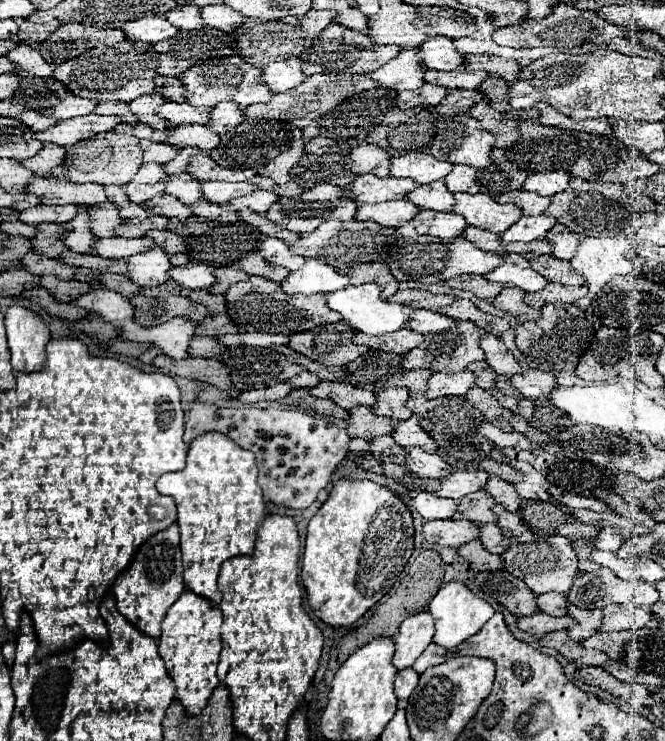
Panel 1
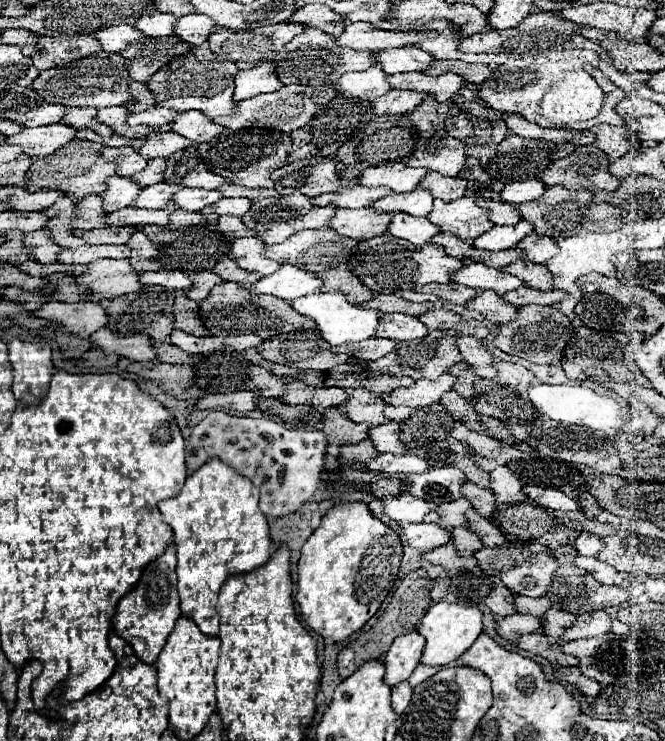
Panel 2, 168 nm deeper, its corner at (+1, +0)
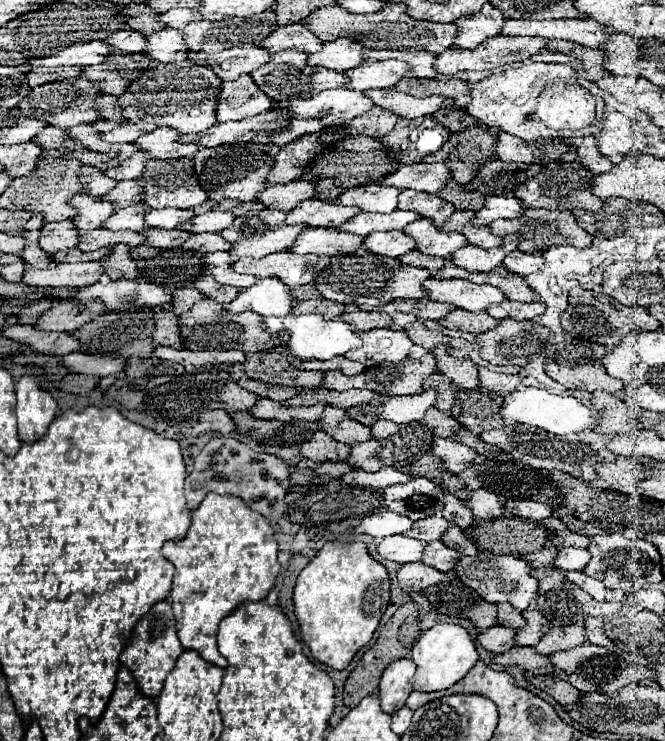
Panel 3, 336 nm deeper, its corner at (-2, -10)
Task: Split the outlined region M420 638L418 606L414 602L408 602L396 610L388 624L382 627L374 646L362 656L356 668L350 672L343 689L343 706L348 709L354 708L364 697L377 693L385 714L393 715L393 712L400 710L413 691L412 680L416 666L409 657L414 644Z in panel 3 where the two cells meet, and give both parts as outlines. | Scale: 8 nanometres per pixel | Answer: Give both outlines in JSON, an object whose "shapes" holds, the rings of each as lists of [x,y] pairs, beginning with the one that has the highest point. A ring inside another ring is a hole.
{"shapes":[[[[408,602],[396,610],[396,614],[388,620],[388,624],[382,627],[374,646],[362,656],[360,662],[356,664],[356,668],[350,672],[343,689],[343,706],[348,707],[348,709],[354,708],[360,704],[364,697],[377,693],[379,680],[384,670],[392,661],[409,658],[414,644],[420,638],[418,606],[414,602]]],[[[402,658],[392,661],[380,677],[377,696],[383,712],[393,715],[405,705],[412,693],[412,680],[416,666],[412,659]]]]}

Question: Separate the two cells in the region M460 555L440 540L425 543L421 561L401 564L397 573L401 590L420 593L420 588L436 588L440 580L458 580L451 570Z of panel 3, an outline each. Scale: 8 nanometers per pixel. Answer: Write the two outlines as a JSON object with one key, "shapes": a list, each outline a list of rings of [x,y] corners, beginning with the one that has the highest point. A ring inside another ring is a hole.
{"shapes":[[[[440,540],[425,543],[421,562],[439,572],[451,571],[454,568],[460,552],[447,548]]],[[[421,561],[401,564],[397,575],[401,590],[418,593],[420,593],[420,588],[424,588],[424,590],[436,588],[436,584],[440,584],[440,580],[458,580],[454,572],[439,572]]]]}

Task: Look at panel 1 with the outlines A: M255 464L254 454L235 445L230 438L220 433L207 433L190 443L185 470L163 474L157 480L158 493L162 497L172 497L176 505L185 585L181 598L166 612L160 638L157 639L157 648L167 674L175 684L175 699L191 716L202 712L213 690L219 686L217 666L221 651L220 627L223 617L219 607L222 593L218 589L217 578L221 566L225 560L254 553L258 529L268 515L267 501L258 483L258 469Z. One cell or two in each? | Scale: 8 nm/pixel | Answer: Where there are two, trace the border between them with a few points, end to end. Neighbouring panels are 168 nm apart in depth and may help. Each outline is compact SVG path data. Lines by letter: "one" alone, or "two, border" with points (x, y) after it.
A: two, border (185, 589), (203, 597), (212, 605), (218, 607)

